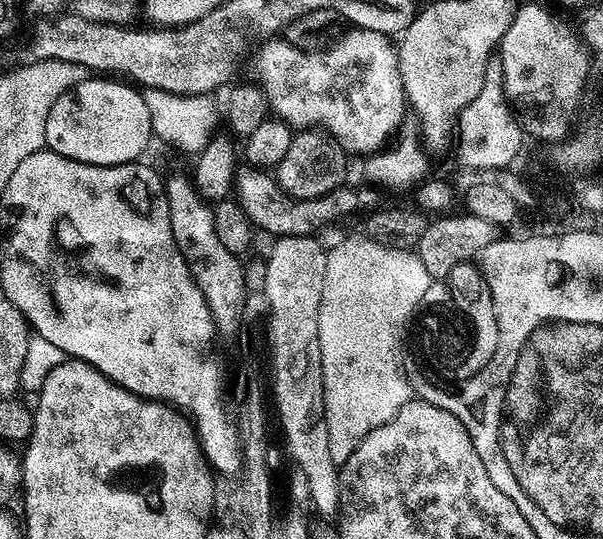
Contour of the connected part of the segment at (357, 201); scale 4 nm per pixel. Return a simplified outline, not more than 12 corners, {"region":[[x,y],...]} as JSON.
{"region":[[242,165],[236,202],[270,237],[314,235],[379,206],[373,186],[295,201]]}

